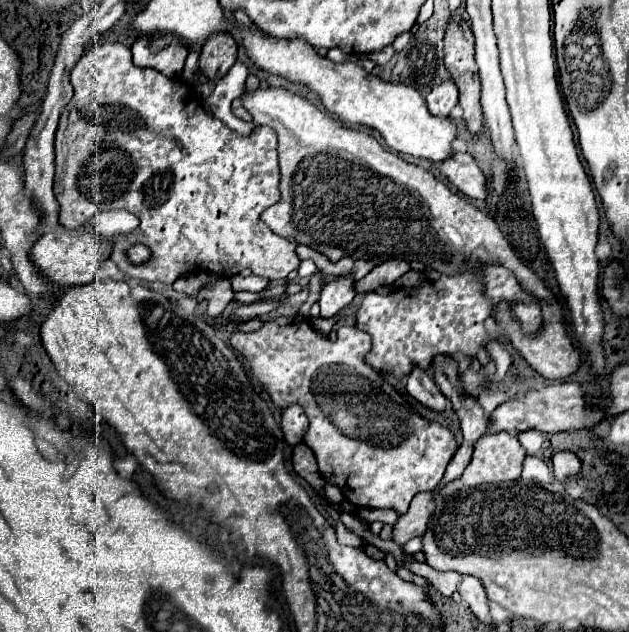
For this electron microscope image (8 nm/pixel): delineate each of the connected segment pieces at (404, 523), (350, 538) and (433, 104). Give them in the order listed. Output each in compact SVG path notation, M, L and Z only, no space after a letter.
M452 485L444 487L440 493L418 493L412 503L410 509L398 517L398 521L392 527L392 539L398 545L404 545L408 539L412 537L420 537L426 531L426 523L428 523L428 515L434 507L430 507L430 503L434 503L436 495L452 495Z
M338 525L336 527L336 537L338 537L338 543L340 545L350 545L350 547L356 547L356 549L364 549L362 539L356 537L354 533L350 533L344 525Z
M448 79L446 83L440 83L438 87L434 87L428 97L426 97L426 103L428 103L428 109L432 115L438 115L438 117L448 117L450 111L456 107L458 103L458 89L454 85L452 79Z

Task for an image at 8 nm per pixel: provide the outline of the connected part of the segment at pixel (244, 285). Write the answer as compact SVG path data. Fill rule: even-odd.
M234 275L232 279L232 289L234 291L252 291L252 293L260 293L268 287L268 279L266 277L258 277L258 275L248 275L248 277L240 277Z

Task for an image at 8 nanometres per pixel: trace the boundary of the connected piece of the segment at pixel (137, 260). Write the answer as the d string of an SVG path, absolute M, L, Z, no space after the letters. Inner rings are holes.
M132 245L128 251L126 251L126 257L130 259L130 263L132 265L144 265L144 263L148 263L150 261L150 257L152 257L152 253L150 253L150 249L146 247L146 245Z

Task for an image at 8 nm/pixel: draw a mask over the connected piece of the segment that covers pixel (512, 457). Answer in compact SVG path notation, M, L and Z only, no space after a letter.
M500 431L496 435L482 435L474 443L470 465L458 479L464 487L476 487L482 483L514 481L520 477L526 451L518 443L516 435Z

